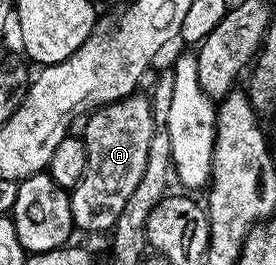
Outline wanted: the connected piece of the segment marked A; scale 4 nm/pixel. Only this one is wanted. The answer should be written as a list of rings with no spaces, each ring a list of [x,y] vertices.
[[[141,93],[128,95],[106,106],[93,109],[83,136],[86,144],[86,172],[78,185],[70,191],[72,224],[77,231],[111,231],[126,200],[130,200],[142,172],[146,172],[146,156],[150,156],[150,140],[158,124],[152,115],[151,99]]]

